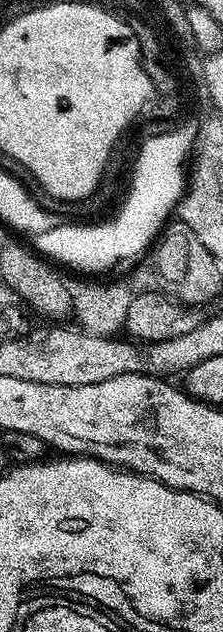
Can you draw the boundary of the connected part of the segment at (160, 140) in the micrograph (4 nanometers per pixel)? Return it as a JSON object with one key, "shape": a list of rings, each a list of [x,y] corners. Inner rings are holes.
{"shape":[[[181,122],[170,133],[140,141],[137,165],[133,168],[133,185],[128,185],[129,197],[118,210],[120,219],[100,228],[81,228],[77,222],[65,222],[65,232],[53,232],[53,236],[34,235],[32,247],[44,259],[57,266],[66,264],[77,274],[105,274],[105,265],[117,261],[117,256],[129,256],[129,252],[137,254],[137,248],[143,248],[141,244],[149,248],[145,240],[153,244],[158,239],[163,222],[170,219],[169,211],[178,207],[187,187],[186,164],[197,143],[197,129],[196,125]]]}

